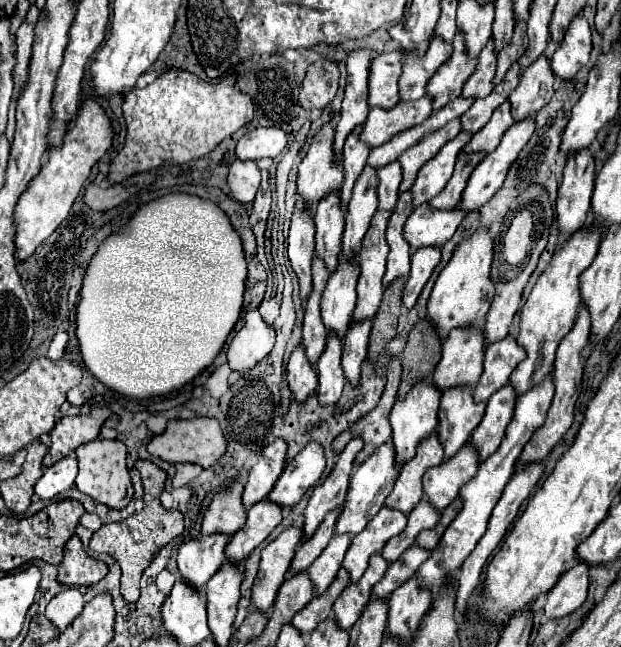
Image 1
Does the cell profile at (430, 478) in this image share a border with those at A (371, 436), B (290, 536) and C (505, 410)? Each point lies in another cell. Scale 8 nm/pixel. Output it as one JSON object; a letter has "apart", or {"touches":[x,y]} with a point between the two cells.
{"A":"apart","B":"apart","C":{"touches":[476,448]}}

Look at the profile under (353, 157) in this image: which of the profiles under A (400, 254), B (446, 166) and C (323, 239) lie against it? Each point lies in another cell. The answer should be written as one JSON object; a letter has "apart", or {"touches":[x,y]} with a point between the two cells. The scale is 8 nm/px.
{"A":"apart","B":"apart","C":{"touches":[341,201]}}

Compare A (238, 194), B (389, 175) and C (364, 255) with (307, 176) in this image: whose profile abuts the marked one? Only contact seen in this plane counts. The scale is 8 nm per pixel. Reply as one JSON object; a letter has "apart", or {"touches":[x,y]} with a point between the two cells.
{"A":"apart","B":"apart","C":"apart"}

